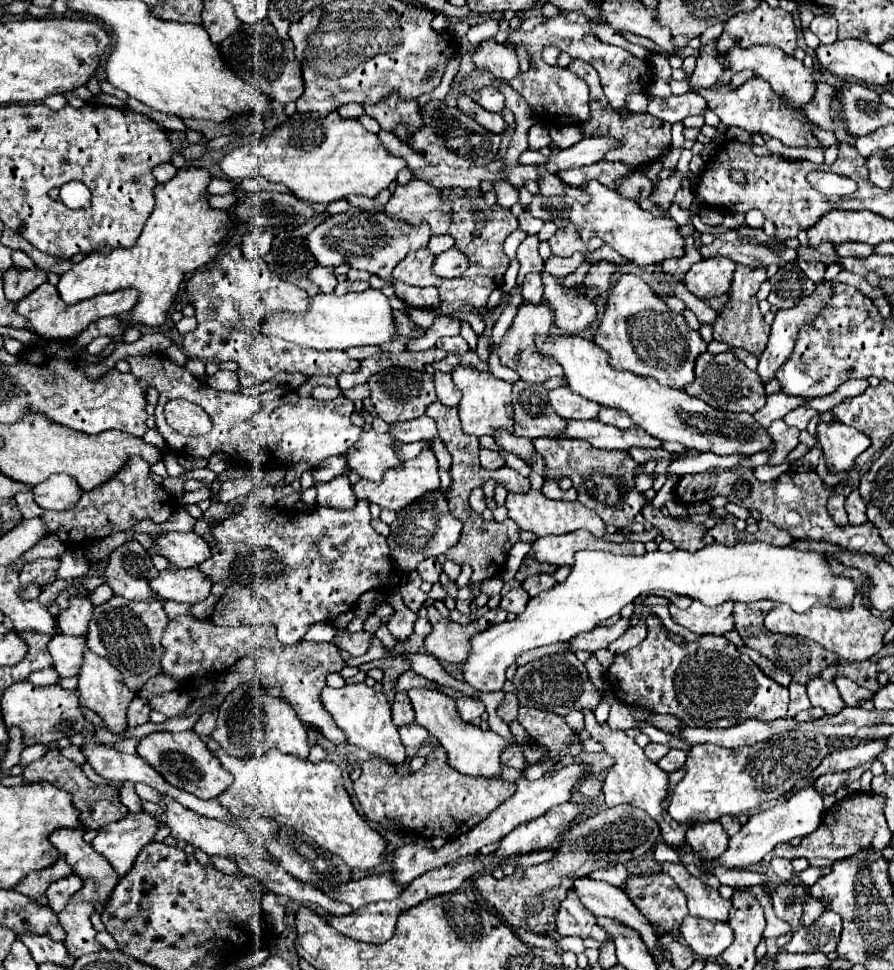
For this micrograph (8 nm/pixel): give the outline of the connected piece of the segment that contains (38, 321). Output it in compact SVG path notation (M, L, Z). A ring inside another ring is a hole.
M44 282L30 296L16 302L16 314L20 314L28 322L30 332L34 332L46 340L60 340L60 338L64 340L64 338L76 338L88 324L92 324L100 318L126 314L126 310L130 310L130 306L134 306L136 298L138 298L138 294L134 294L134 290L118 290L114 294L100 294L100 296L94 296L86 302L66 306L62 302L62 298L58 298L56 286Z

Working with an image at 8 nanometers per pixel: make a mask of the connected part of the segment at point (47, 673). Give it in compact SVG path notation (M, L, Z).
M46 668L46 670L40 670L40 672L32 672L32 674L28 676L28 682L40 684L40 686L56 684L56 680L58 680L58 674L56 674L52 668Z

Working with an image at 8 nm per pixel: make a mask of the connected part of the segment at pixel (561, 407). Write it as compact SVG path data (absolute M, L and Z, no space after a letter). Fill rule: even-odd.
M568 386L550 390L548 398L556 414L562 418L596 418L600 412L600 404L586 398L578 398L578 394L574 394Z

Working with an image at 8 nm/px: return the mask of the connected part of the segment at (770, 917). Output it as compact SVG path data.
M760 885L747 887L751 894L754 894L764 910L766 927L763 932L765 938L778 938L791 931L791 926L780 920L774 913L771 897L766 896Z

